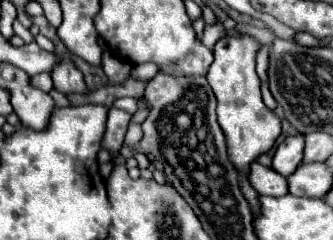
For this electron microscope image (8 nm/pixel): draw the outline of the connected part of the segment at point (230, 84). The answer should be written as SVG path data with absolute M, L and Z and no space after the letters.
M226 36L214 46L214 62L208 70L208 84L212 86L216 100L218 100L218 124L224 132L226 146L228 146L228 158L232 160L232 166L238 170L240 190L244 192L244 198L248 200L252 208L252 216L260 216L260 204L258 204L258 192L248 184L248 168L258 156L266 154L280 136L280 118L266 108L260 96L260 78L256 74L256 52L260 48L260 42L250 36Z

